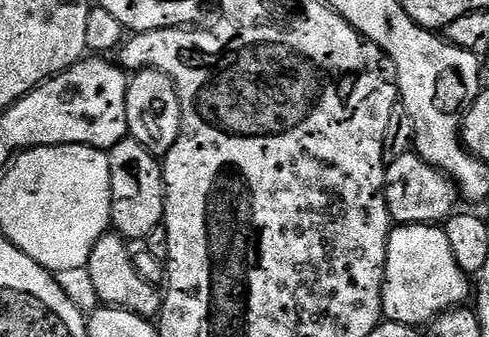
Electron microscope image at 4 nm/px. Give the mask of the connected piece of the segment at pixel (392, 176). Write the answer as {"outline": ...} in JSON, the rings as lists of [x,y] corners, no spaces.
{"outline":[[[416,153],[395,157],[395,161],[388,163],[385,168],[385,200],[389,218],[394,224],[440,224],[454,214],[458,206],[457,199],[459,200],[459,192],[456,183]]]}

